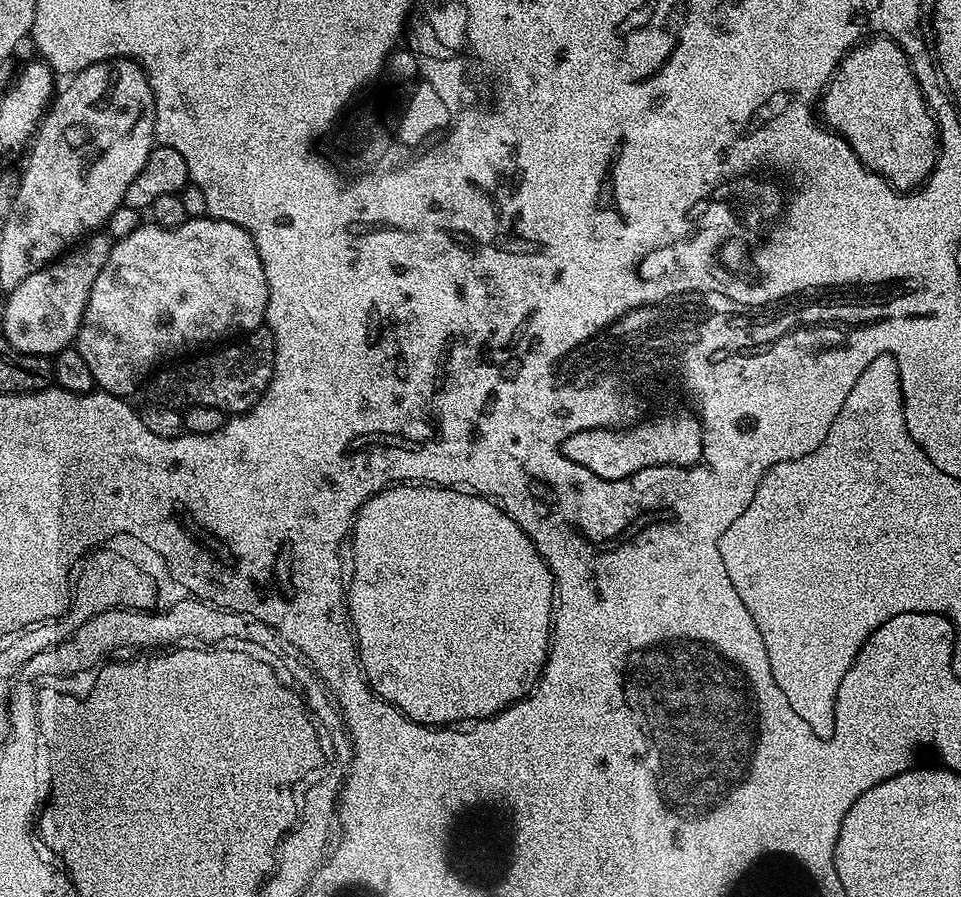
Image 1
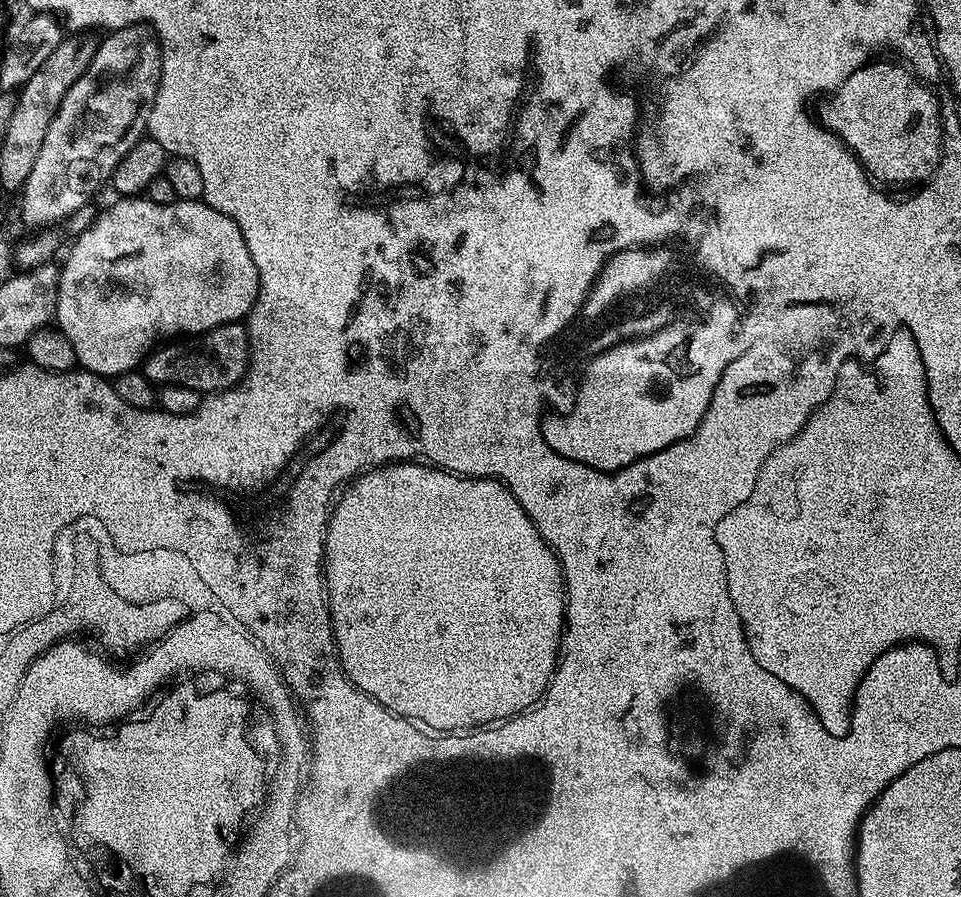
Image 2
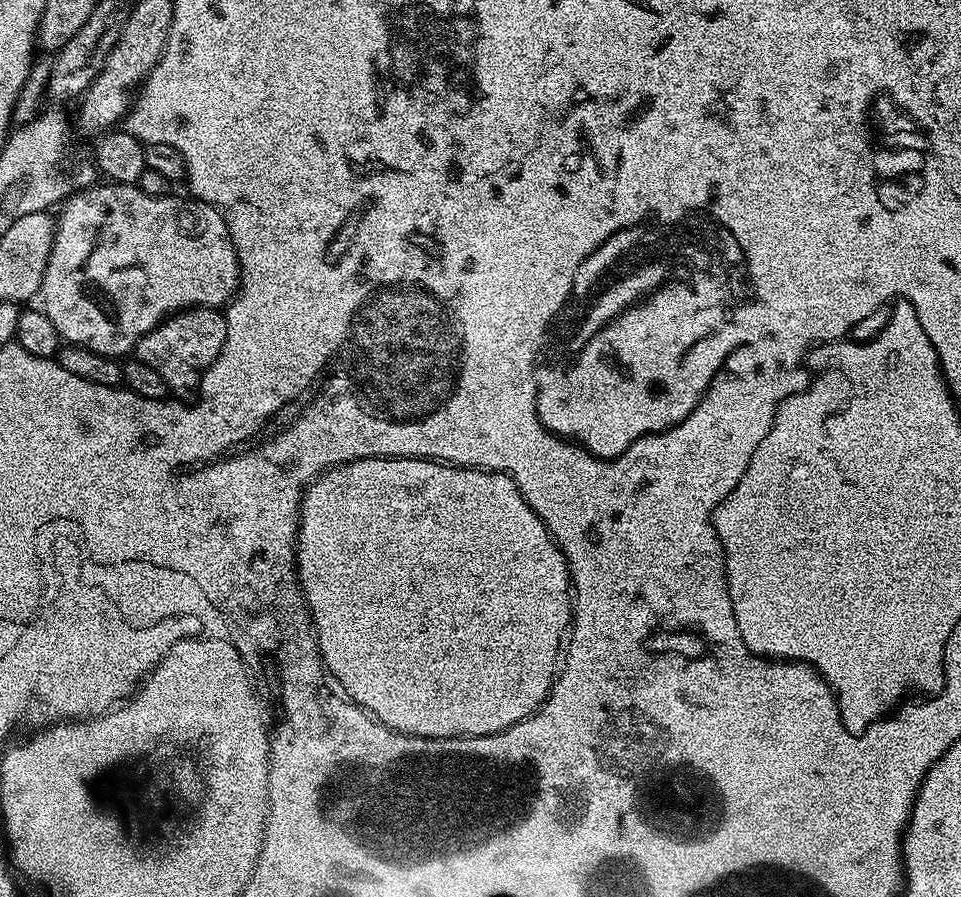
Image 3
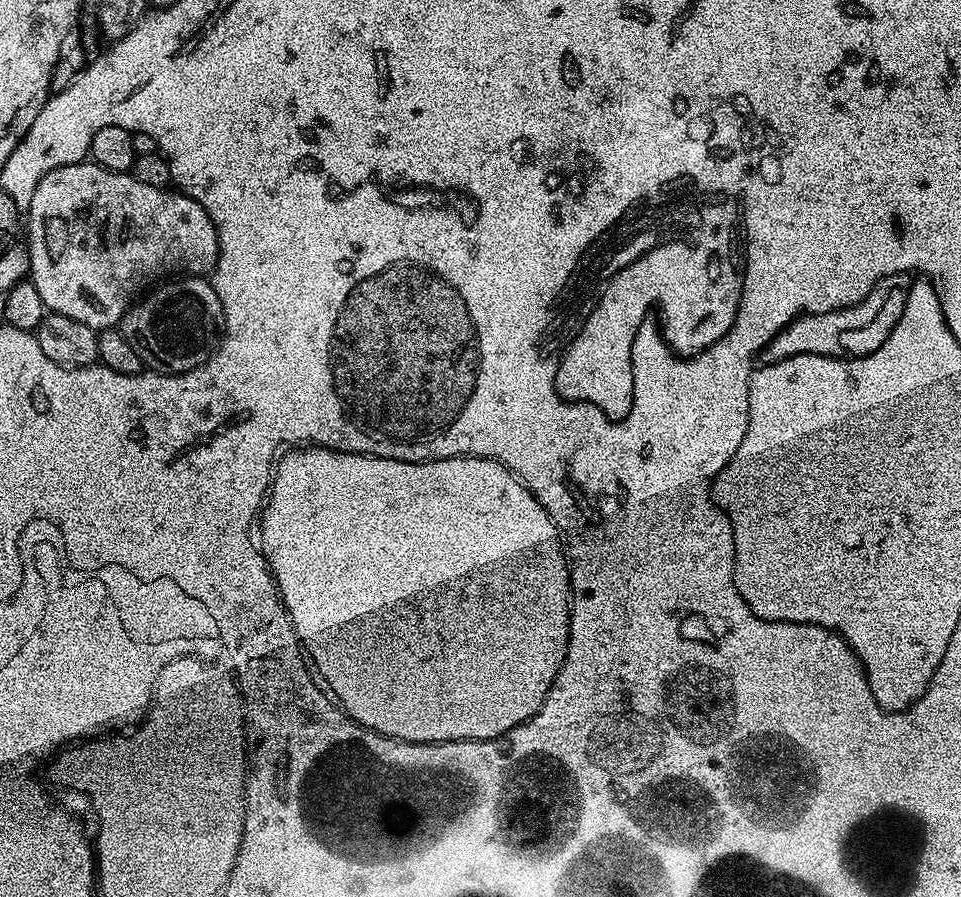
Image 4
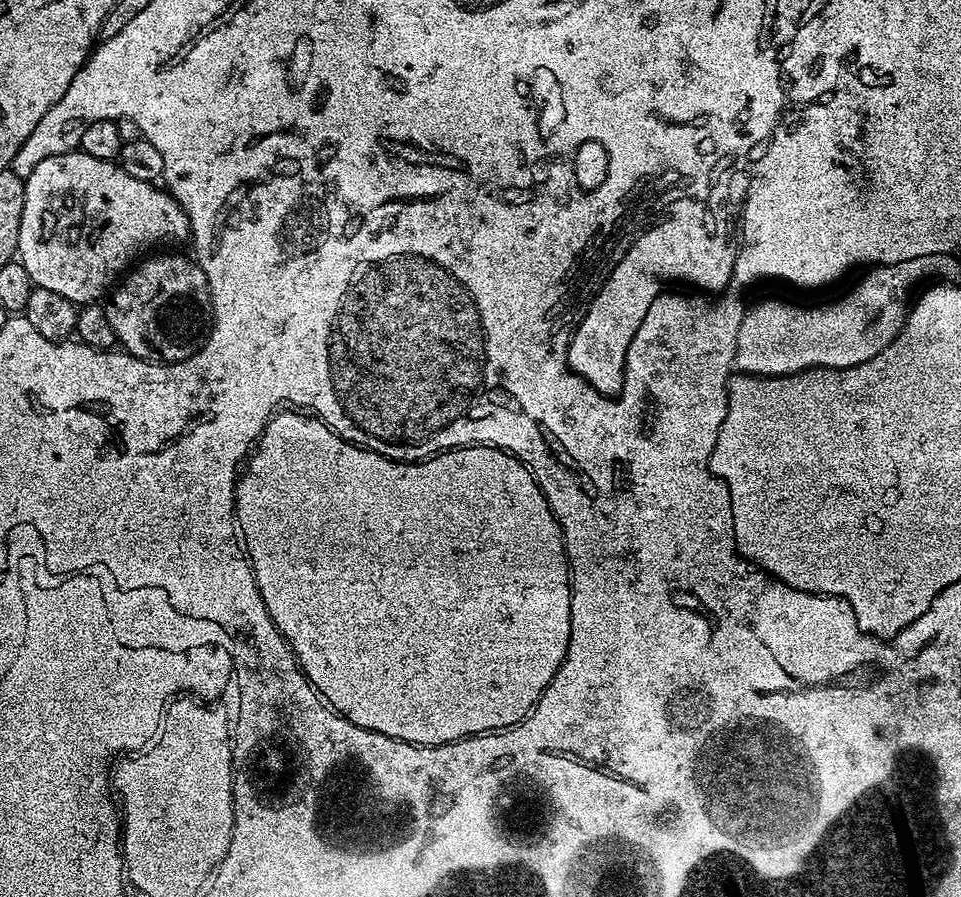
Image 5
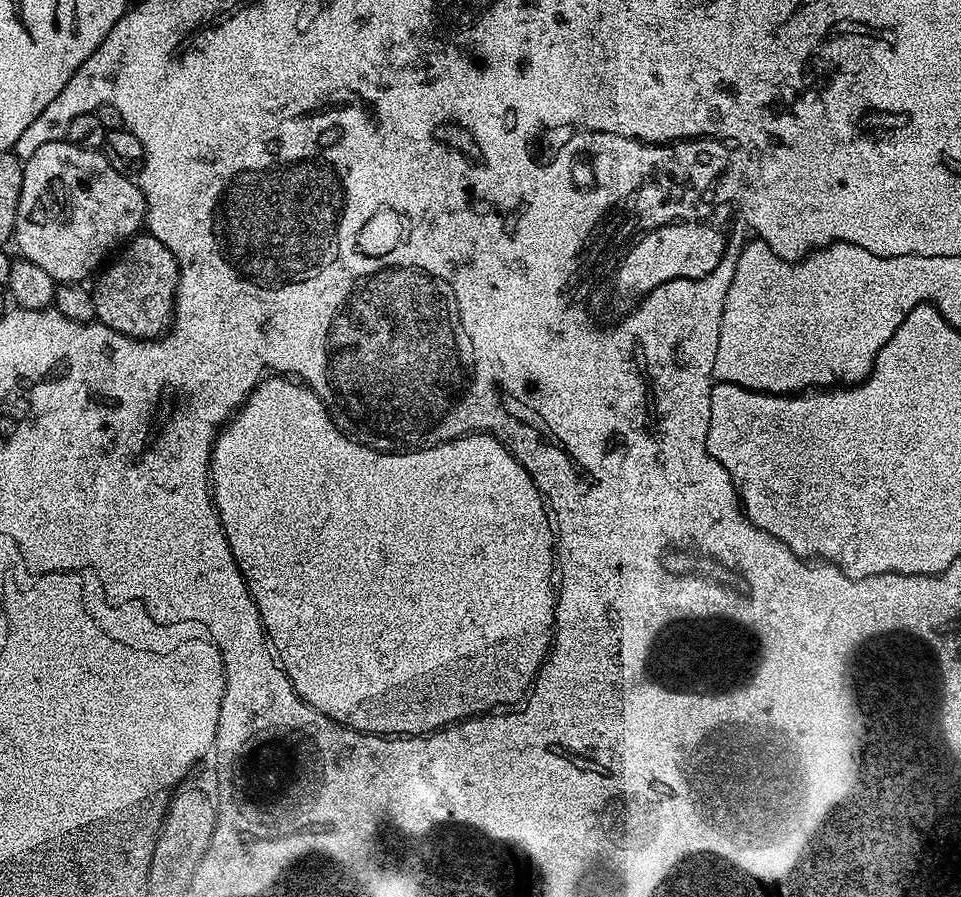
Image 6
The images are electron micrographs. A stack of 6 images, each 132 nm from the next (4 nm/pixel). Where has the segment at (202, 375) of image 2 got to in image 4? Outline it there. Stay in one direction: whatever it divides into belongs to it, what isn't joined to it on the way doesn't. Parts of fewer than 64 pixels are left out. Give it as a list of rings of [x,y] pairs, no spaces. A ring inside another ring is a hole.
[[[203,276],[172,278],[156,287],[141,295],[129,308],[118,330],[126,342],[134,346],[145,369],[175,374],[202,366],[215,354],[224,338],[224,311],[220,293],[214,290],[211,279]]]

